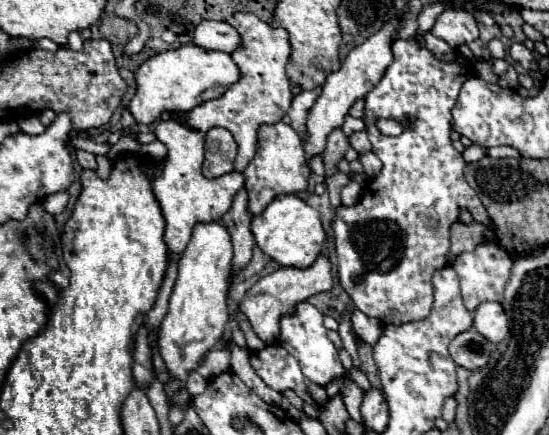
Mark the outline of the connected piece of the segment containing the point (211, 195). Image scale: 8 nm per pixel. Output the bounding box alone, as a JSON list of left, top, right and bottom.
[146,120,244,350]

